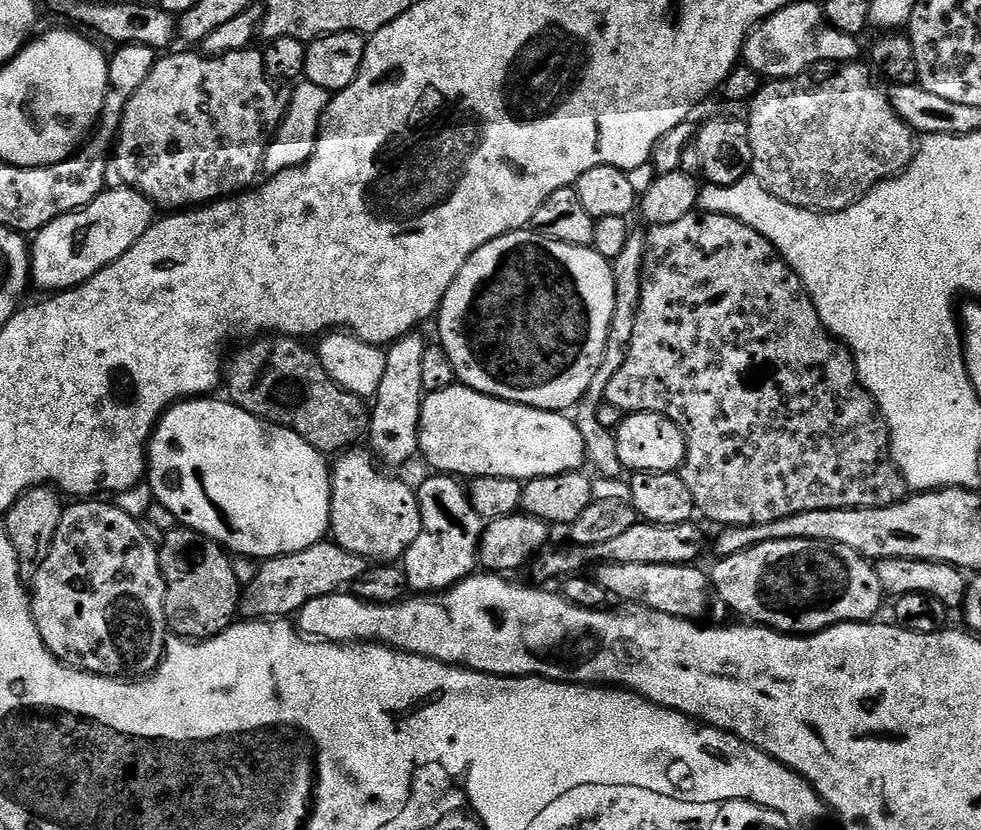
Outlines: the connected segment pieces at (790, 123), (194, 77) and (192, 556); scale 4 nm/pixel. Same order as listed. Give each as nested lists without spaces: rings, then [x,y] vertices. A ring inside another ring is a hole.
[[[860,63],[816,64],[801,76],[791,76],[788,80],[774,80],[765,83],[758,95],[747,105],[746,123],[750,134],[750,154],[752,155],[751,175],[756,176],[761,186],[770,190],[770,194],[774,198],[778,198],[790,206],[811,208],[814,212],[846,210],[851,204],[858,202],[872,188],[875,188],[877,184],[882,183],[883,180],[891,180],[899,176],[907,168],[908,163],[912,161],[913,156],[916,155],[918,147],[917,133],[912,131],[905,120],[898,118],[898,114],[892,105],[891,95],[887,91],[883,92],[878,85],[872,84],[873,69],[867,63],[864,63],[865,65]]]
[[[249,46],[237,52],[227,52],[224,56],[209,56],[196,50],[173,51],[157,59],[156,65],[150,70],[150,78],[146,78],[146,82],[142,82],[142,86],[134,90],[134,98],[126,102],[126,110],[120,123],[120,135],[114,145],[114,172],[115,175],[116,172],[120,175],[119,183],[123,187],[133,188],[135,192],[140,192],[152,201],[157,209],[195,210],[201,206],[214,204],[218,200],[227,200],[230,196],[239,196],[240,193],[249,191],[261,179],[264,172],[264,155],[270,146],[272,137],[284,121],[284,114],[288,111],[288,100],[280,97],[280,92],[276,89],[279,87],[266,74],[263,51],[256,49],[255,52],[254,49],[255,47]]]
[[[177,526],[164,533],[160,549],[160,569],[166,582],[166,602],[164,603],[164,621],[168,623],[168,632],[176,638],[195,638],[209,640],[232,627],[240,610],[241,586],[234,578],[232,556],[218,542],[198,534],[193,528]]]

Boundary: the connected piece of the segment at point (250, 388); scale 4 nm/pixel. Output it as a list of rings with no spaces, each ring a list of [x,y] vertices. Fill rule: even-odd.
[[[276,336],[256,338],[247,346],[241,347],[244,349],[233,360],[231,357],[226,368],[227,399],[242,410],[254,414],[259,420],[268,420],[272,424],[294,430],[319,452],[339,454],[359,445],[367,437],[370,419],[370,408],[365,397],[355,396],[345,388],[339,388],[330,378],[330,374],[326,374],[319,355],[313,349],[311,352],[300,344],[303,343],[291,336]]]

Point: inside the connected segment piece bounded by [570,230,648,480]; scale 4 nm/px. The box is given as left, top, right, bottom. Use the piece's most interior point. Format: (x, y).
(600, 446)

